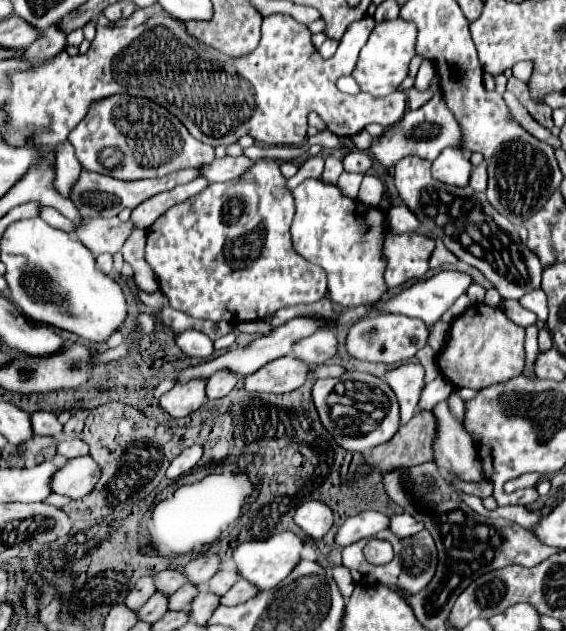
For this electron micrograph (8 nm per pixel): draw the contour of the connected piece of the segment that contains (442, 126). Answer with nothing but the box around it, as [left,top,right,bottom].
[367,92,459,170]

